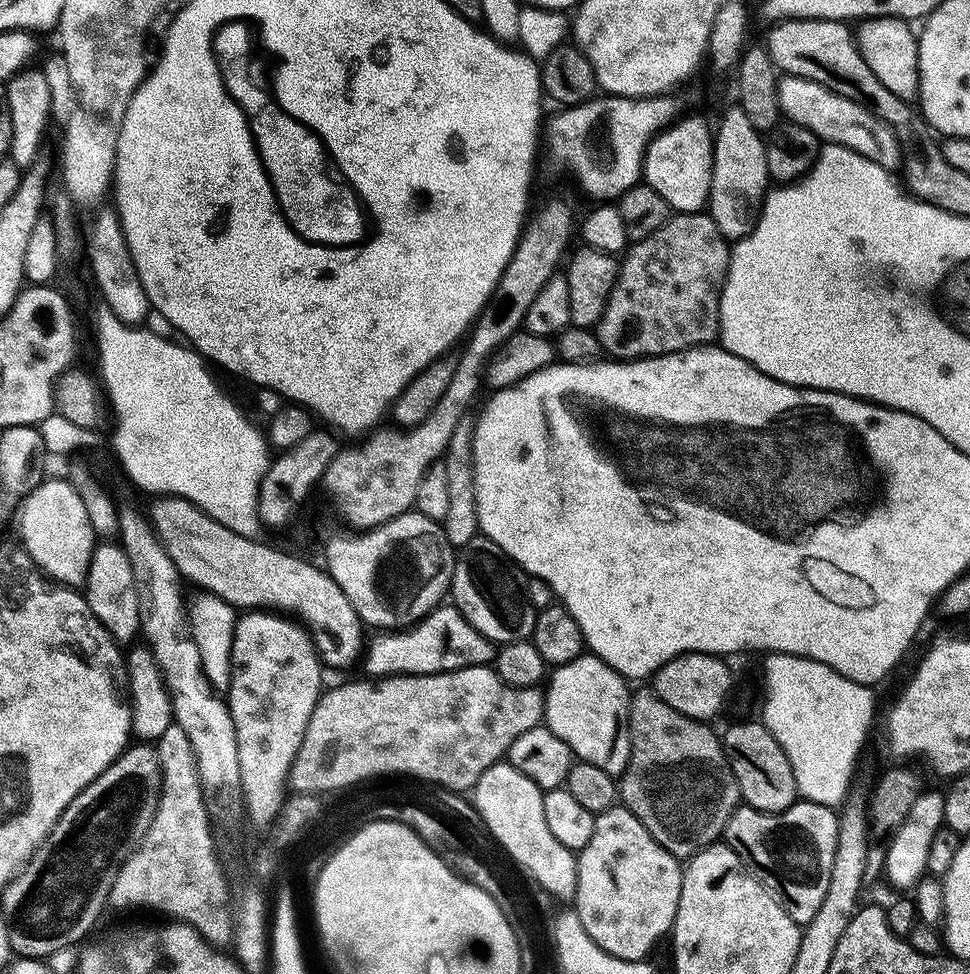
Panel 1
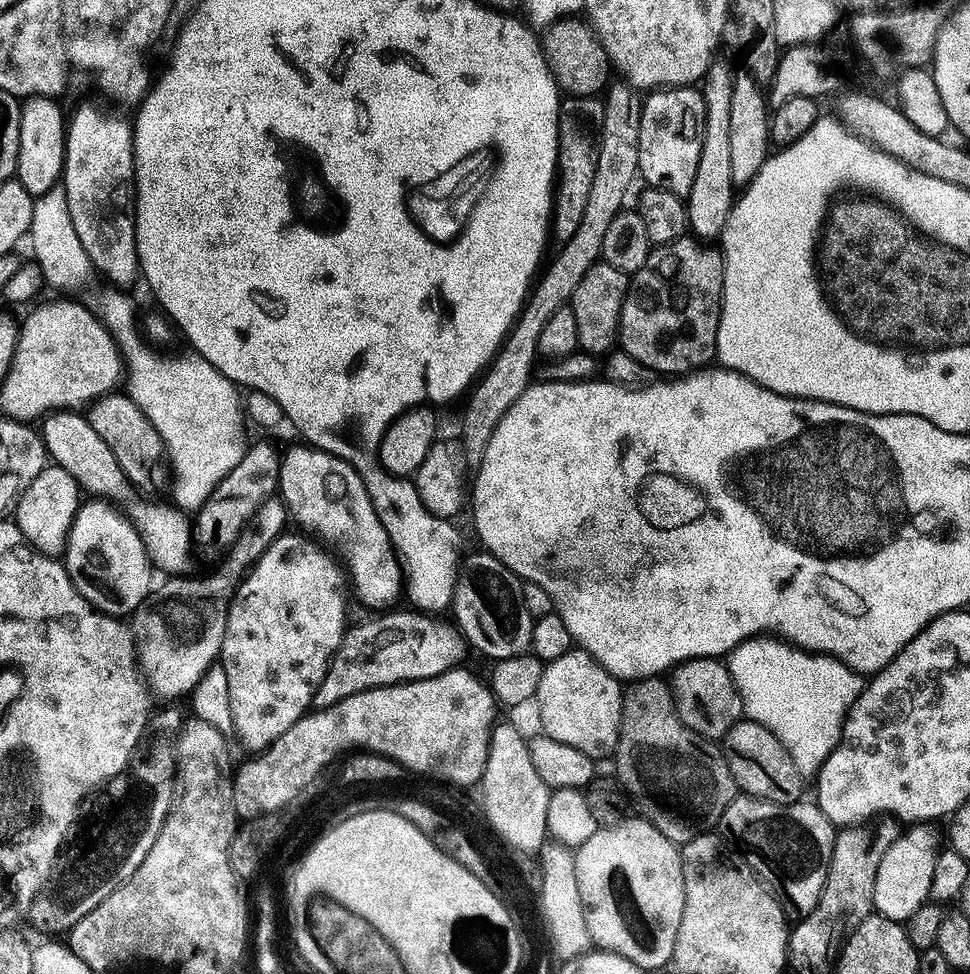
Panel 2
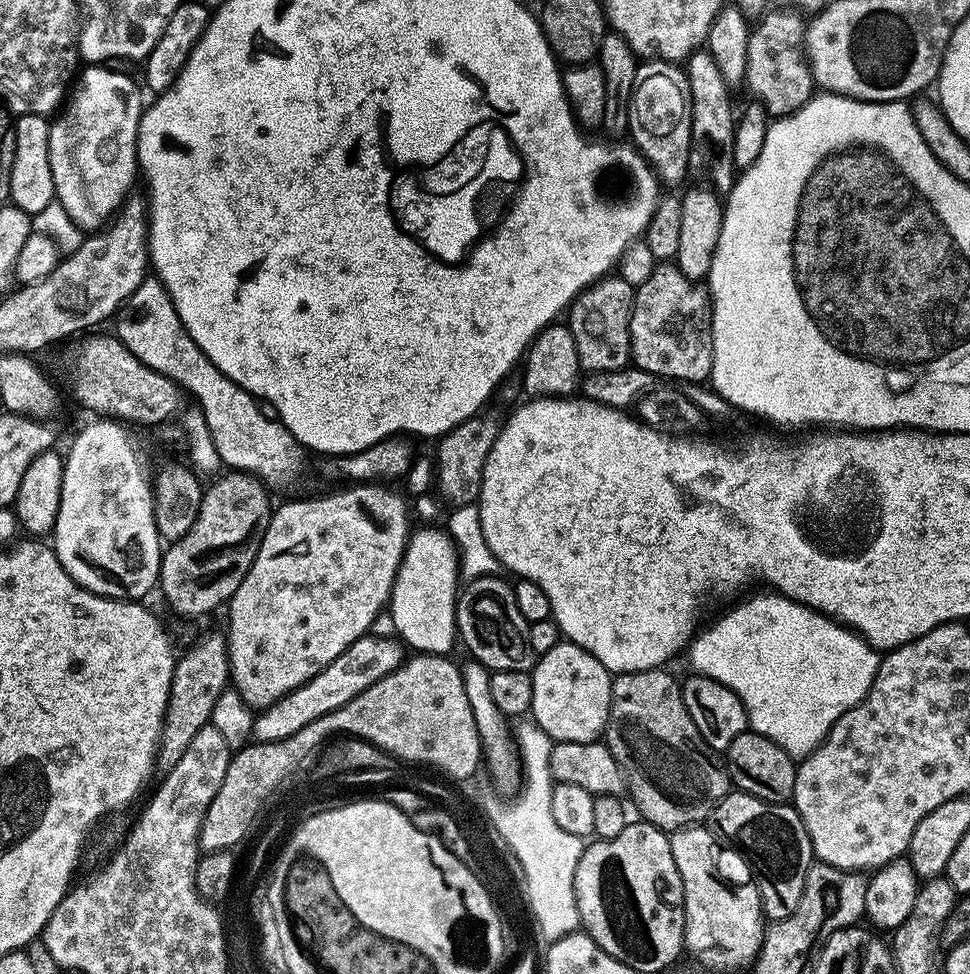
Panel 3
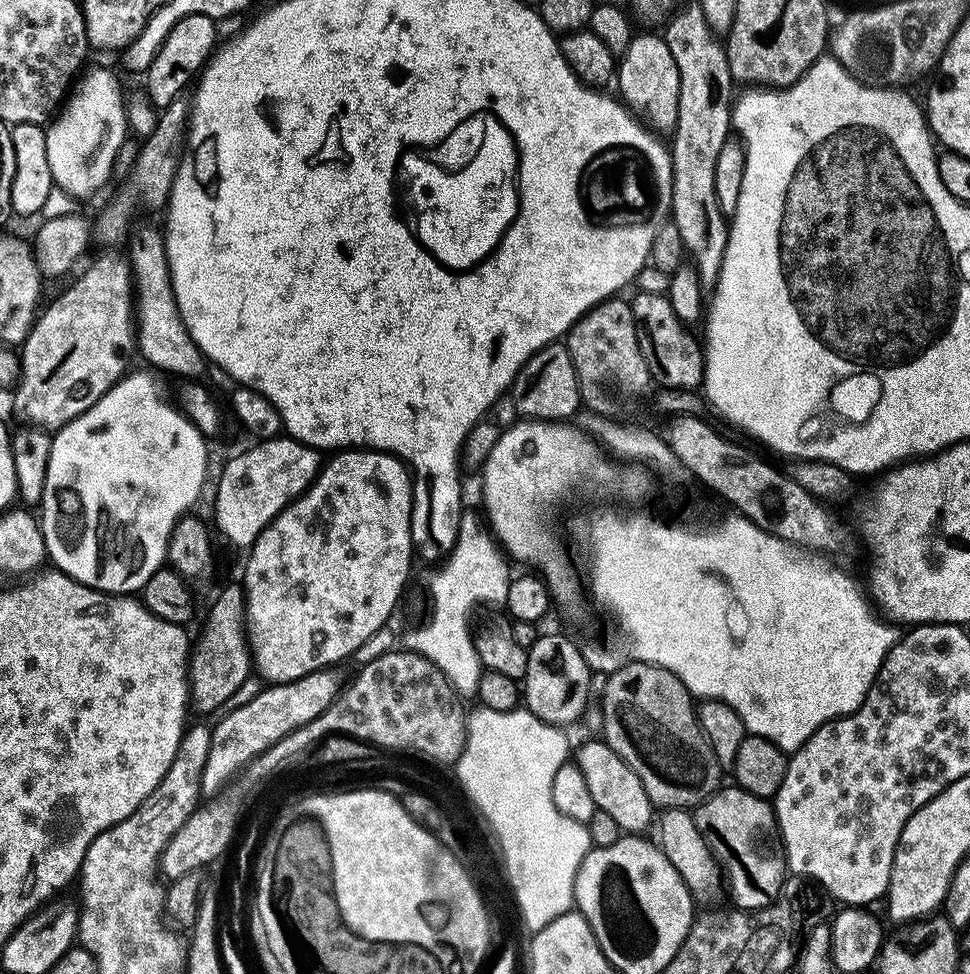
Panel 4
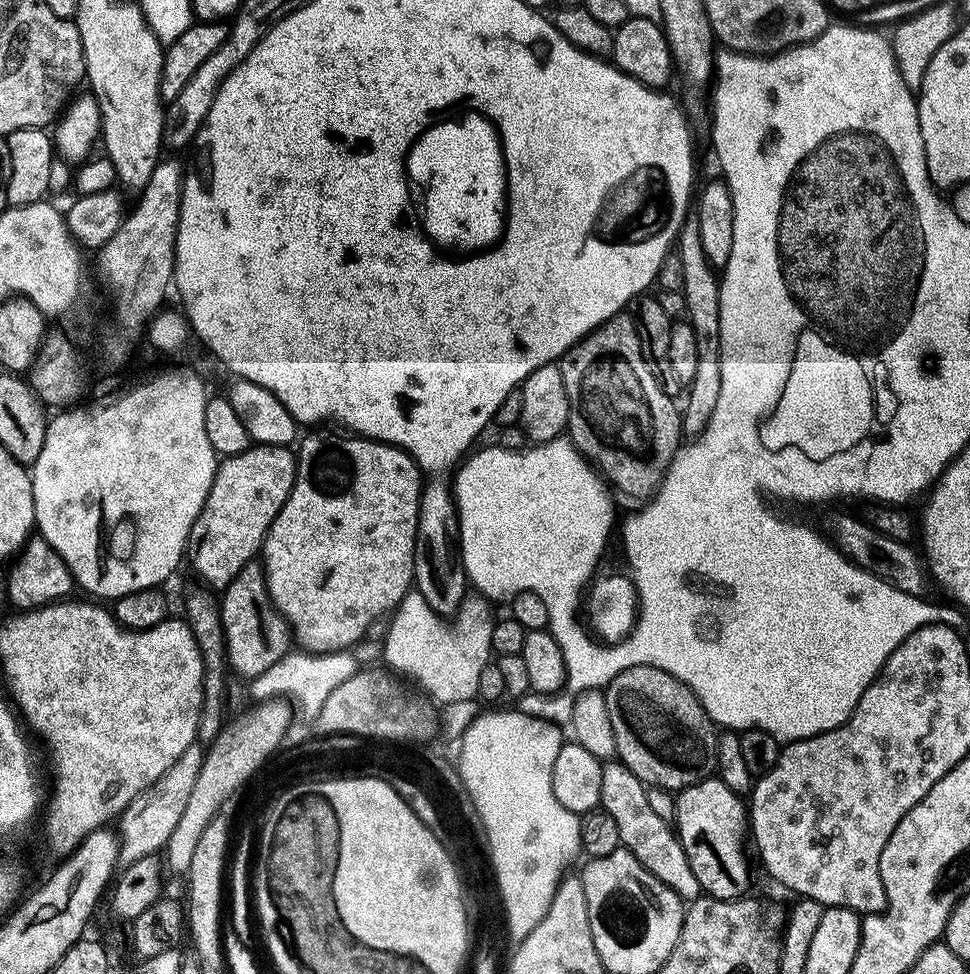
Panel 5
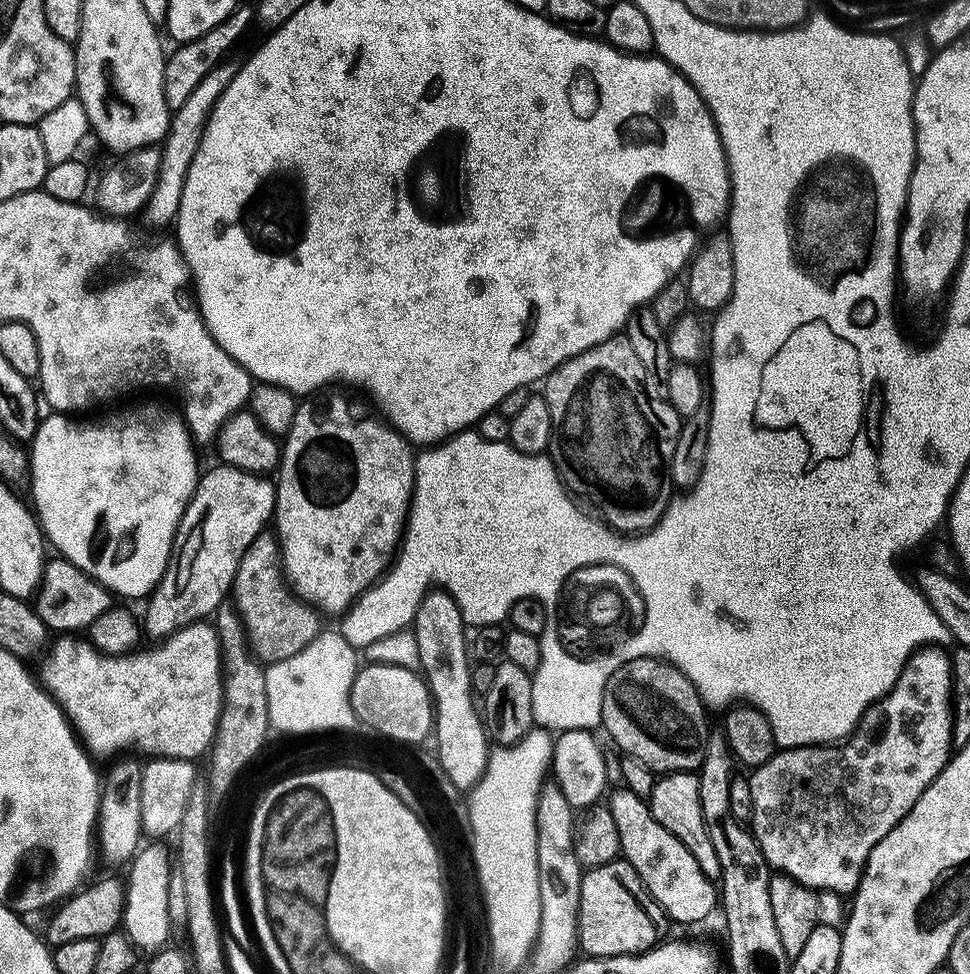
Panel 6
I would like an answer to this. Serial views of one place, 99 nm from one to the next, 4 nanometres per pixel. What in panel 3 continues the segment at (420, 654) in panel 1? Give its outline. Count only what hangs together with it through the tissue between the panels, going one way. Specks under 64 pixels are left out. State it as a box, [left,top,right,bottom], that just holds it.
[251,635,406,744]

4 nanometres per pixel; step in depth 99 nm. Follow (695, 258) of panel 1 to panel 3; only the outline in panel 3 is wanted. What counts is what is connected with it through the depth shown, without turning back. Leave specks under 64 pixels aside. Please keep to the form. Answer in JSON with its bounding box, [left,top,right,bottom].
[632,263,712,386]

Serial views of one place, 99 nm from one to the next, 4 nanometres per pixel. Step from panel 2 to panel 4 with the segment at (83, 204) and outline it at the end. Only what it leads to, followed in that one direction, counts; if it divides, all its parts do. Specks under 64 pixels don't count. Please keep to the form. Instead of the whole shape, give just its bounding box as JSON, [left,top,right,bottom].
[47,68,130,200]

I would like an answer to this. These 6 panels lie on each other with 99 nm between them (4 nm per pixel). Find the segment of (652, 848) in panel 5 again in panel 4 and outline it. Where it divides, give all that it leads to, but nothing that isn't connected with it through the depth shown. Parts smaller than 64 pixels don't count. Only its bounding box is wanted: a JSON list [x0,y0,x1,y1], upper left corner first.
[574,738,654,833]

